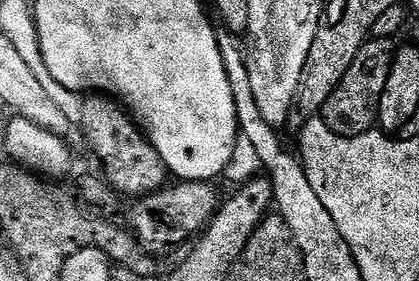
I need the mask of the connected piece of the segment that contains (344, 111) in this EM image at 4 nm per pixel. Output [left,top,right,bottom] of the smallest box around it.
[322,37,398,137]

